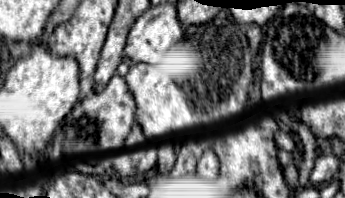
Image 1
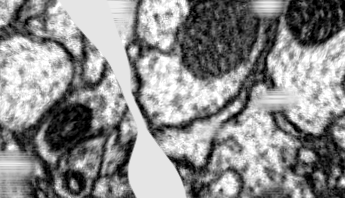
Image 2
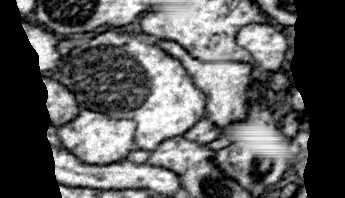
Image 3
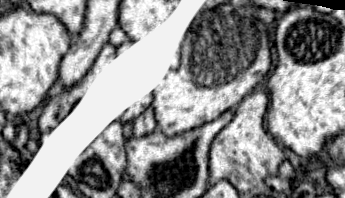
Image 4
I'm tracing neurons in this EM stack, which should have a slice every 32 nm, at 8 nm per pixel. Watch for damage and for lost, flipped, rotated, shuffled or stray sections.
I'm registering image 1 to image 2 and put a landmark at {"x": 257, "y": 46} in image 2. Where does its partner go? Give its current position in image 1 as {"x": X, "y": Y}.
{"x": 247, "y": 72}

